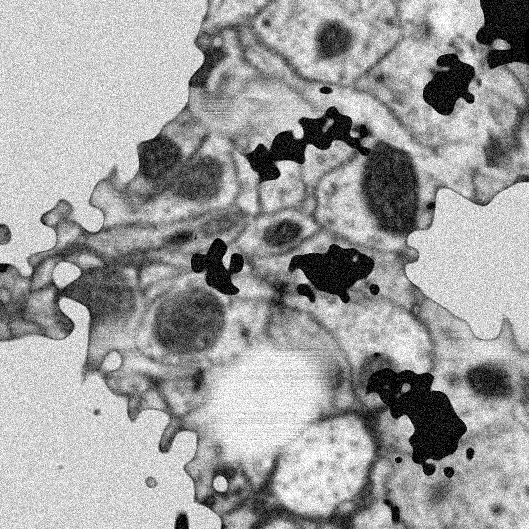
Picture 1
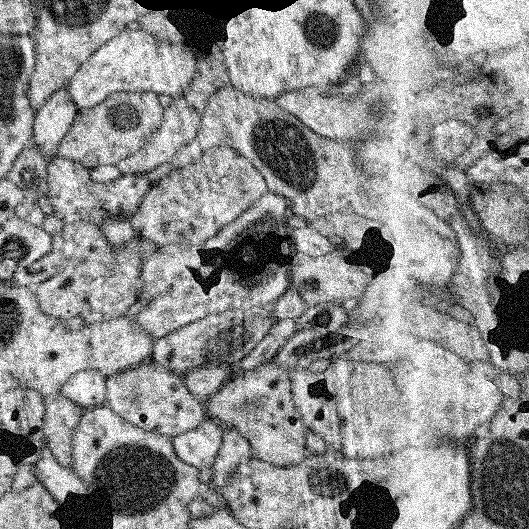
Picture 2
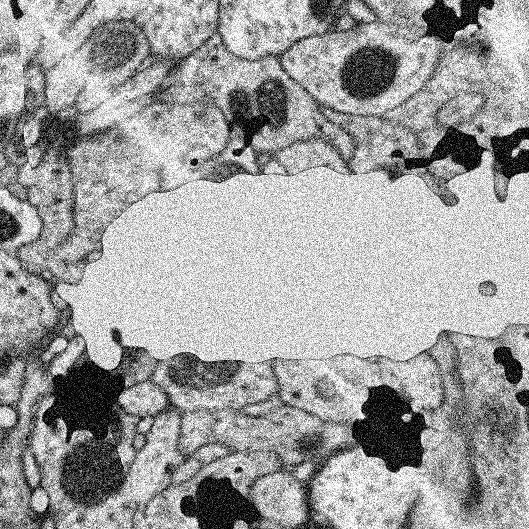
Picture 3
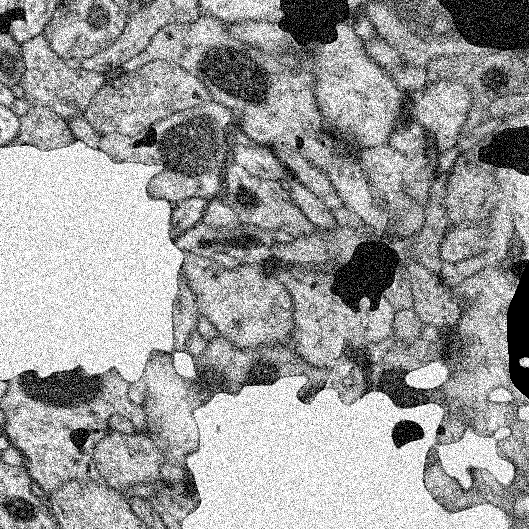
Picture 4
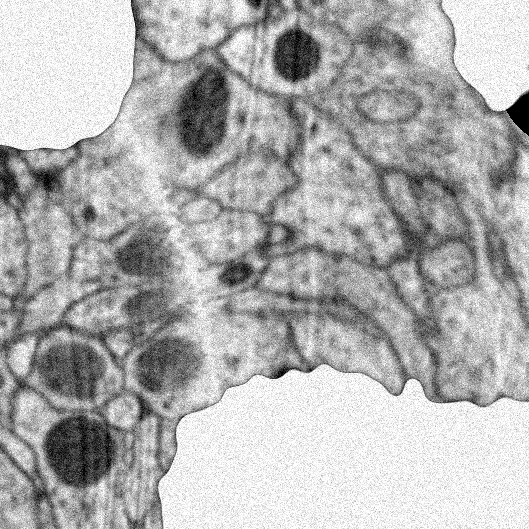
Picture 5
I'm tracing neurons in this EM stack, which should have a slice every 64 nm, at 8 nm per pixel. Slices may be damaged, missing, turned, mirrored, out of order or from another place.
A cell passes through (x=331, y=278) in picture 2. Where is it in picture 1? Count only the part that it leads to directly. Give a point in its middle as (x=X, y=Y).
(x=281, y=183)

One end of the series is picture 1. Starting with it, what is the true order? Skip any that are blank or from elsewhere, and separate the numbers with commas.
1, 3, 5, 2, 4

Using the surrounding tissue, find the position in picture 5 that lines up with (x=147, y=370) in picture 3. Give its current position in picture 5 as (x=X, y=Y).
(x=117, y=384)

